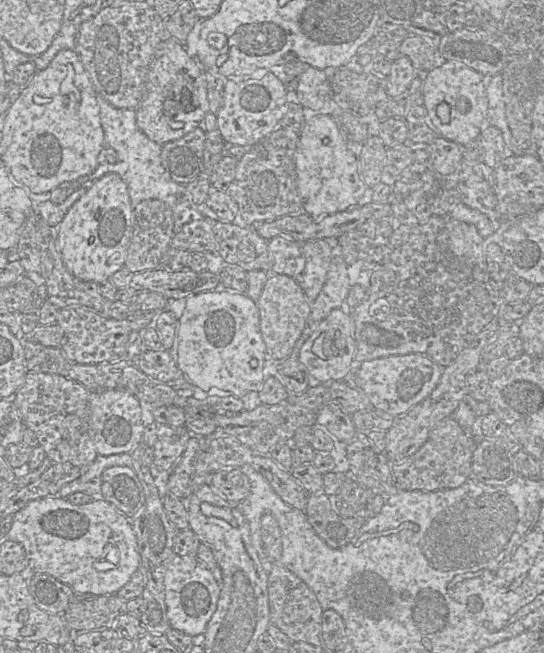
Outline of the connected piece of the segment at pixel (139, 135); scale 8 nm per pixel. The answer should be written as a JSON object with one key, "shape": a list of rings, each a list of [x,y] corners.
{"shape":[[[97,95],[100,109],[100,121],[104,132],[106,146],[114,149],[118,155],[115,164],[108,162],[98,164],[92,173],[77,180],[77,189],[85,182],[94,182],[108,173],[119,175],[125,182],[132,208],[143,200],[157,199],[164,202],[172,211],[174,234],[180,232],[183,225],[196,219],[199,207],[193,202],[187,187],[175,182],[163,166],[162,146],[152,141],[139,127],[135,109],[119,109]]]}

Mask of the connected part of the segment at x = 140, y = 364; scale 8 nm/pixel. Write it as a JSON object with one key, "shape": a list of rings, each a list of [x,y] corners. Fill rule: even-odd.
{"shape":[[[147,350],[140,354],[137,356],[137,368],[162,383],[169,383],[183,375],[172,355],[165,350]]]}

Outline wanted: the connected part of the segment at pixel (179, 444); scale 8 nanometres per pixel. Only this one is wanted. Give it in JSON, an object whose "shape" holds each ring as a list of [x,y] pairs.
{"shape":[[[159,424],[154,443],[154,464],[163,471],[171,471],[183,454],[190,433],[185,427]]]}

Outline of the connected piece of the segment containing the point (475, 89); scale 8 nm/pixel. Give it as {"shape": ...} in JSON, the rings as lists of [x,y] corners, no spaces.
{"shape":[[[445,61],[428,71],[423,83],[423,100],[432,125],[439,136],[468,145],[478,138],[486,124],[488,98],[486,79],[481,73],[460,61]]]}

